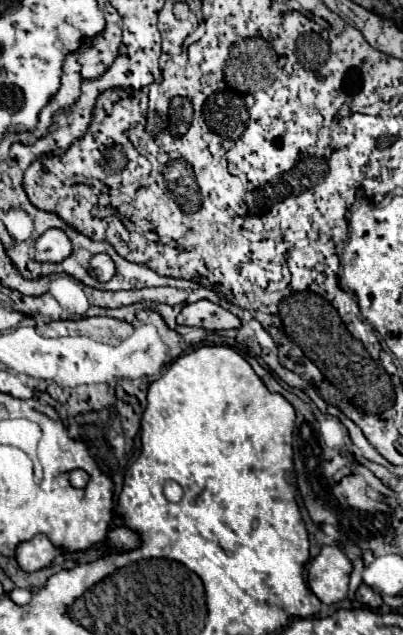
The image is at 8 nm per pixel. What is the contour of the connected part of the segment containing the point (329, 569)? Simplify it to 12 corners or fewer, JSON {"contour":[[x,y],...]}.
{"contour":[[325,545],[311,561],[309,587],[327,605],[347,597],[353,565]]}

